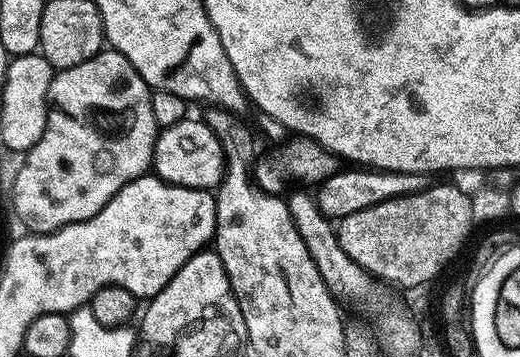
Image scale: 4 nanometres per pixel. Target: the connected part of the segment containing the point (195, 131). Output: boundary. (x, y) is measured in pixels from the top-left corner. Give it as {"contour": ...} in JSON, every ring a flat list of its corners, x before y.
{"contour":[[187,116,182,122,164,127,158,133,151,170,156,177,173,186,213,192,225,179,223,148,204,120,197,119,196,122,193,116]]}

